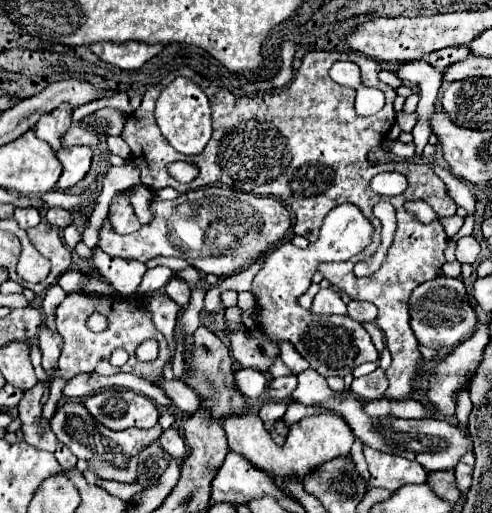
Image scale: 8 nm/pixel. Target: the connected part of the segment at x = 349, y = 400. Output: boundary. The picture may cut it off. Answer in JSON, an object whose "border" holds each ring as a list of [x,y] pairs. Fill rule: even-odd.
{"border":[[[308,368],[298,374],[298,386],[296,390],[318,390],[318,406],[334,412],[336,416],[342,416],[344,422],[350,426],[352,434],[368,448],[388,452],[388,454],[398,454],[408,460],[418,460],[418,464],[424,466],[426,472],[434,470],[448,470],[458,464],[458,460],[472,450],[472,438],[470,434],[464,434],[456,426],[448,424],[446,420],[436,420],[436,418],[422,418],[422,420],[400,420],[394,416],[384,416],[382,418],[372,418],[364,412],[364,398],[354,396],[352,392],[340,394],[330,390],[326,378],[316,374],[316,370]]]}

